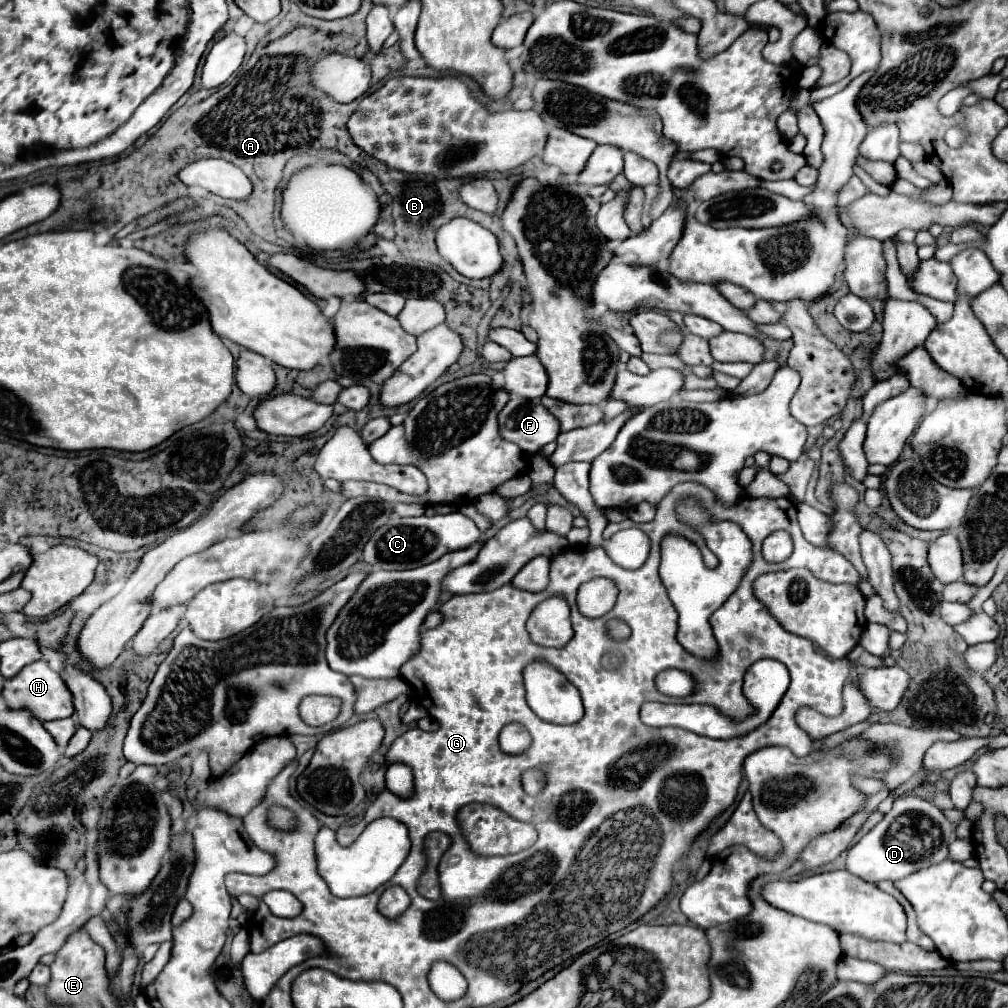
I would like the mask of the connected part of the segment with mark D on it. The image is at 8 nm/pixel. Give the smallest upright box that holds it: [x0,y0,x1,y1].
[846,795,954,883]

